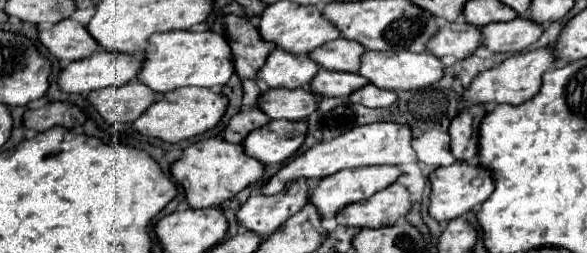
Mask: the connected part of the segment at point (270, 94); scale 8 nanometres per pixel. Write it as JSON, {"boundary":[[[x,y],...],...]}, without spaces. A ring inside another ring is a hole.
{"boundary":[[[272,88],[258,96],[256,104],[268,118],[284,118],[284,120],[304,120],[318,108],[318,98],[306,90],[282,90]]]}

